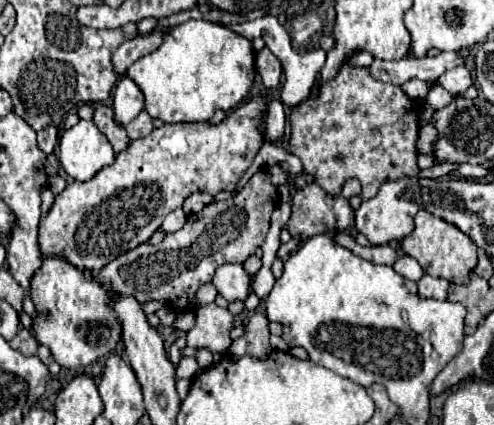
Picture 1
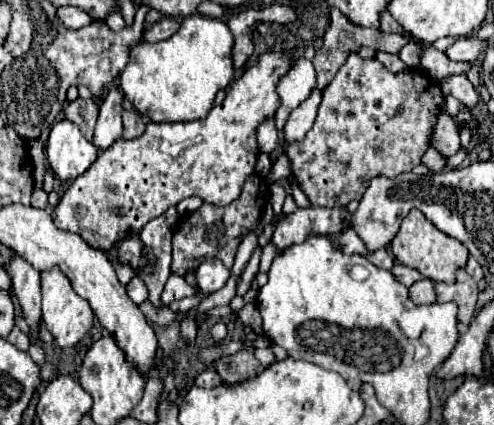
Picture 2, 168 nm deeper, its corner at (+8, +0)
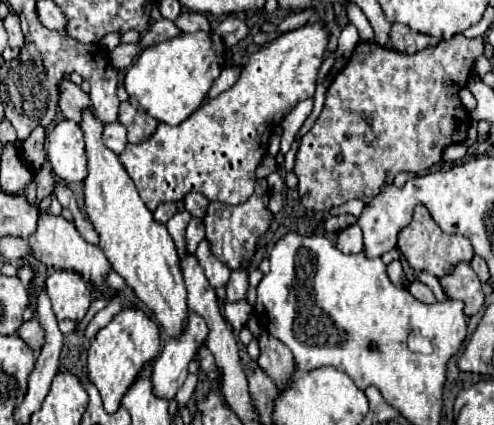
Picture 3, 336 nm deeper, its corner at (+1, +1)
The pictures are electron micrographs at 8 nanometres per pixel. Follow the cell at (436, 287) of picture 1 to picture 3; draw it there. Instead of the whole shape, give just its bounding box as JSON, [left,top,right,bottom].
[409,281,435,303]

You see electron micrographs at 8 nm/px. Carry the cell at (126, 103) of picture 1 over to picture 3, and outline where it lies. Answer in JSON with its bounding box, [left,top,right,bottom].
[103,123,127,155]

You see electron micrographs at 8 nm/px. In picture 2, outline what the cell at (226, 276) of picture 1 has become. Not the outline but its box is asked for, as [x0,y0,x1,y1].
[196,258,230,294]

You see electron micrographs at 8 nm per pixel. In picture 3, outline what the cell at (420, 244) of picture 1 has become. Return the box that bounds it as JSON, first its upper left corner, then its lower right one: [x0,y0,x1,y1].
[397,205,473,277]

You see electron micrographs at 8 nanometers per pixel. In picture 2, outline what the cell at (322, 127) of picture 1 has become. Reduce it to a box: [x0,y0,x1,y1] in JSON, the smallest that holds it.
[286,54,444,206]

